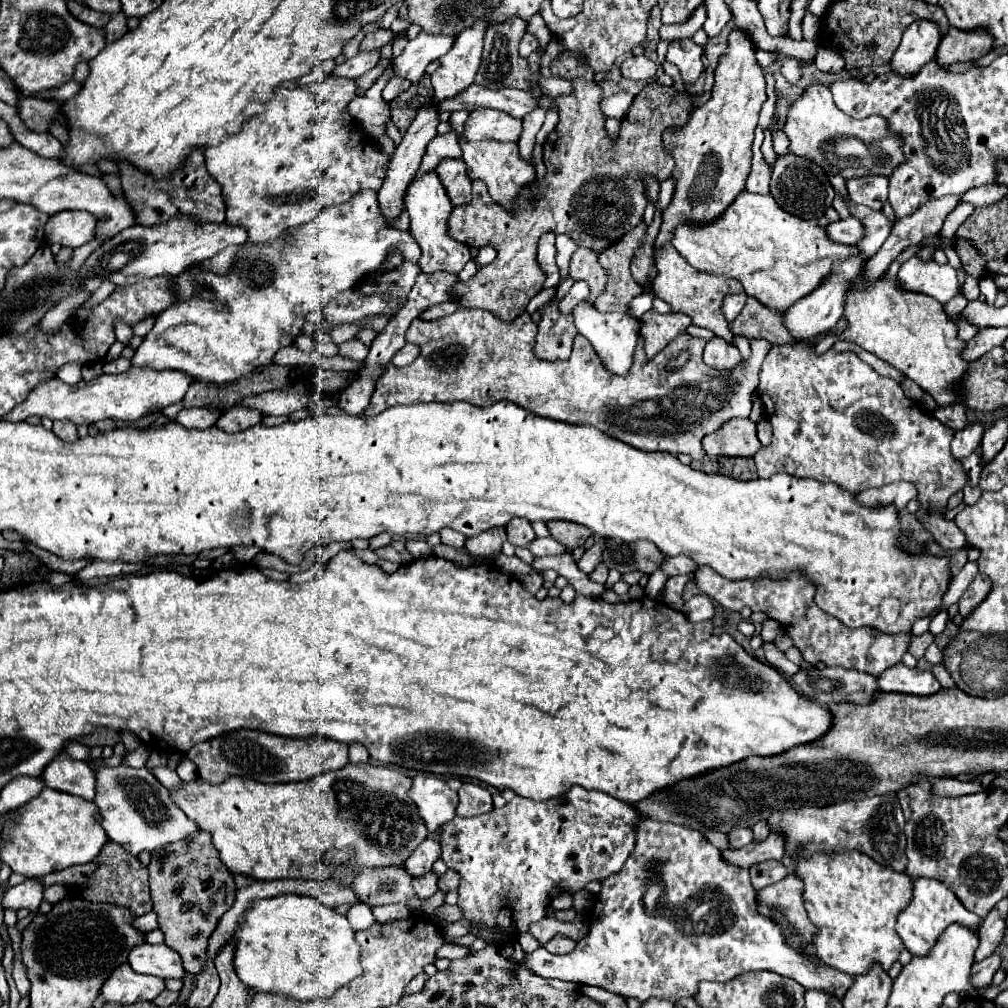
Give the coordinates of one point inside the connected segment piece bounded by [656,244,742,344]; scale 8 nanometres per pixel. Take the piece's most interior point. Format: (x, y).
(699, 295)

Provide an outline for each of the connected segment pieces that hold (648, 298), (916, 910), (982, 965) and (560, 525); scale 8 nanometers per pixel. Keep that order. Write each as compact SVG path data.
M640 294L638 298L634 298L634 302L628 304L628 308L630 308L630 316L640 318L644 312L648 312L648 310L652 308L652 300L654 300L652 294Z
M918 878L918 882L914 882L914 900L906 910L902 910L902 914L898 914L898 922L896 922L896 932L902 938L906 950L912 956L930 954L932 946L950 924L960 924L968 930L978 932L982 918L960 906L958 898L954 898L954 892L948 886L942 886L940 882L934 882L930 878Z
M992 954L990 958L986 958L982 962L974 962L972 976L970 976L970 984L974 988L990 986L992 984L992 976L1000 968L1000 964L1002 964L1002 956L998 956L998 954Z
M548 522L548 530L550 530L550 536L554 536L568 550L584 546L584 542L592 536L590 528L578 526L572 522Z

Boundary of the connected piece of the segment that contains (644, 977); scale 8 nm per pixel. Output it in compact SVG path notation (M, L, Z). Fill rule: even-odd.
M644 820L638 830L636 830L636 848L632 850L630 858L626 860L626 866L618 872L618 874L612 874L610 878L606 878L602 882L602 890L598 894L598 902L596 902L596 912L590 914L592 918L592 924L590 924L590 932L586 934L584 940L580 940L576 944L576 950L570 952L570 954L550 954L548 950L534 950L530 954L524 954L524 968L534 972L536 976L540 978L558 978L558 980L564 980L564 982L574 982L574 984L588 984L588 986L600 986L608 992L614 992L622 998L636 998L640 1004L644 1004L648 998L658 998L658 1000L670 1000L670 1002L678 1002L680 998L692 998L696 992L698 992L698 984L704 982L704 980L710 980L710 982L728 982L740 974L746 974L746 972L752 972L752 970L768 970L768 972L774 972L774 974L780 974L780 976L786 976L786 978L794 978L800 986L804 986L806 990L822 990L826 994L832 994L836 998L842 998L846 994L846 990L852 986L854 982L854 976L850 974L844 974L840 970L832 970L830 966L826 966L824 962L820 962L816 956L808 956L808 954L800 954L798 950L786 946L786 940L782 938L782 934L778 934L778 926L774 926L774 922L766 922L766 918L762 918L762 914L758 914L756 910L756 890L752 888L750 884L750 876L748 876L748 870L738 870L738 866L726 866L726 862L722 862L722 856L720 856L720 850L714 848L698 830L690 830L686 826L678 826L678 824L672 824L672 822L656 822L656 820ZM648 884L662 884L662 896L664 896L664 902L668 906L668 912L652 912L648 914L646 912L646 904L644 904L644 894L646 894L646 888Z

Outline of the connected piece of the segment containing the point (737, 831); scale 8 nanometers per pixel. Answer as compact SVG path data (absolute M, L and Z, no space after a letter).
M732 828L728 832L728 844L730 848L742 848L746 844L752 844L752 830L750 828Z

